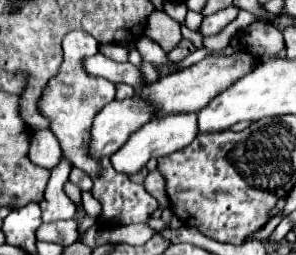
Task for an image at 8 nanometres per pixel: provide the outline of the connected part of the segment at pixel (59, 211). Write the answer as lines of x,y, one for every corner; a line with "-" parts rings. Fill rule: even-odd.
63,158
59,162
59,166
55,166
51,170
51,178
45,190
45,198
41,200
41,210
43,210
43,222
55,222
55,220
69,220
75,216
77,208
75,204
69,200
69,196
63,192
63,184
67,182
71,172
71,164
67,162
67,158

